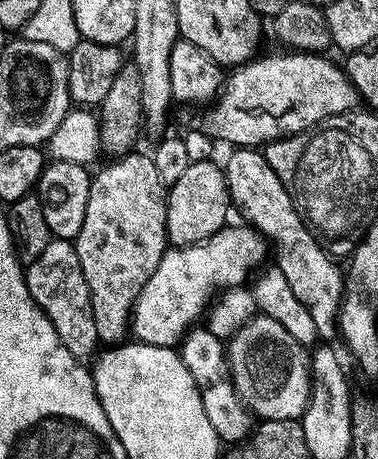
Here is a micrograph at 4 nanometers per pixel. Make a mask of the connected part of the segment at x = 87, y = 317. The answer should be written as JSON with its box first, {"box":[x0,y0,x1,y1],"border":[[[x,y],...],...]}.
{"box":[24,239,101,358],"border":[[[59,239],[51,241],[46,251],[42,251],[42,255],[38,255],[38,259],[34,259],[27,266],[24,278],[32,301],[38,303],[38,307],[48,316],[50,323],[54,323],[58,339],[62,339],[65,347],[76,357],[91,358],[101,342],[98,339],[98,330],[94,327],[94,311],[90,307],[90,287],[86,287],[86,275],[82,275],[82,263],[78,263],[75,244]]]}

